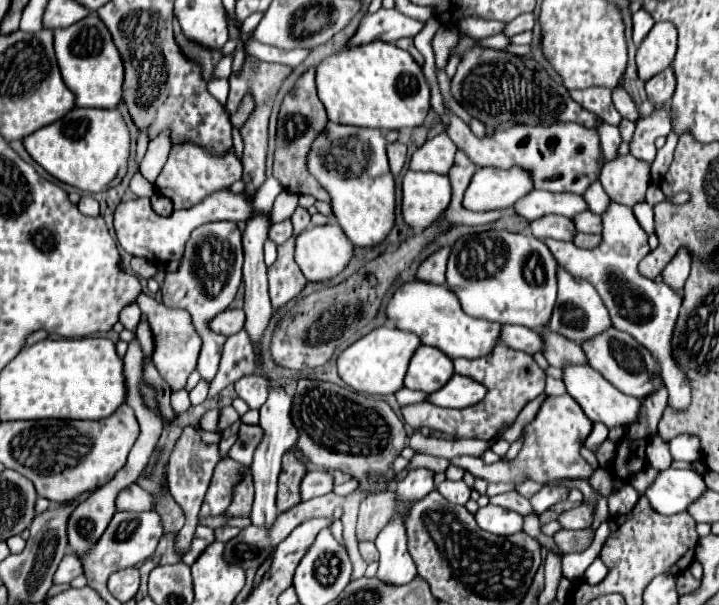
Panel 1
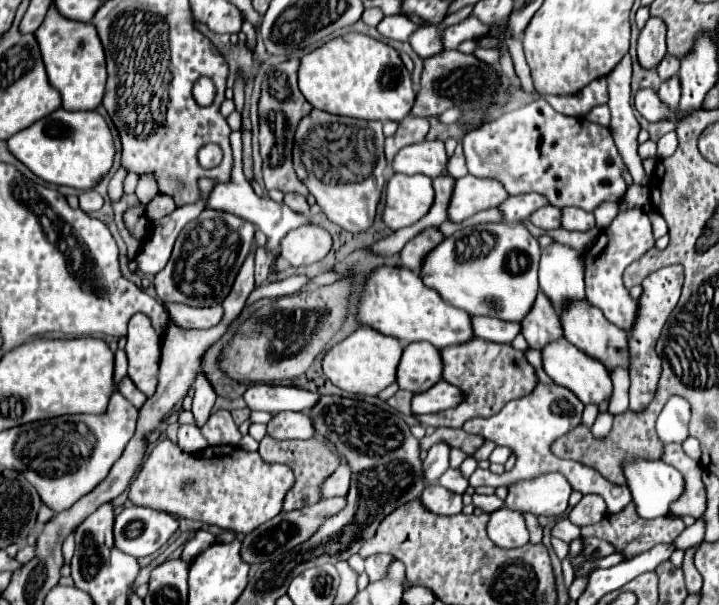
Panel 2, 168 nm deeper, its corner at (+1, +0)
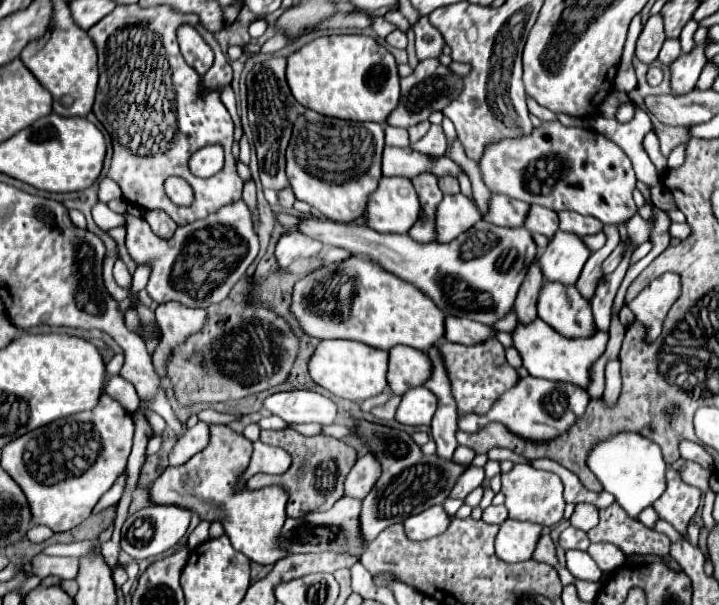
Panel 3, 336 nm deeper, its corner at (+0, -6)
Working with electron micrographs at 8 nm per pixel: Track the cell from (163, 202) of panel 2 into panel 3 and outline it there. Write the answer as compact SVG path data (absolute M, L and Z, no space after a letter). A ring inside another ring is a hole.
M151 210L151 212L145 212L145 220L149 222L151 230L159 236L159 238L171 238L177 230L177 224L161 210Z

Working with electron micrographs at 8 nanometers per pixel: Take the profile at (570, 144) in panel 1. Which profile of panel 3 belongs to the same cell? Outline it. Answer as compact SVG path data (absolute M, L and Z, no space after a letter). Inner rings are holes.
M543 122L527 138L487 146L479 170L491 192L501 192L527 204L541 204L555 212L573 210L599 218L603 224L627 222L637 214L637 204L633 202L637 178L631 160L615 142L585 128Z

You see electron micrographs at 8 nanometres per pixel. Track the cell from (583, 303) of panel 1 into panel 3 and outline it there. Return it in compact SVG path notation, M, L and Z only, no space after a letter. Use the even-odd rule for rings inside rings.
M557 230L549 240L547 250L541 254L539 264L545 280L557 280L561 284L575 284L591 250L585 246L581 236Z

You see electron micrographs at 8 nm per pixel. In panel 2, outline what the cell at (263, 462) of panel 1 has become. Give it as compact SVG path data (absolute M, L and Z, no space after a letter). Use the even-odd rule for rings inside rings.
M282 412L274 414L268 422L270 438L298 438L306 440L314 436L312 420L306 412Z

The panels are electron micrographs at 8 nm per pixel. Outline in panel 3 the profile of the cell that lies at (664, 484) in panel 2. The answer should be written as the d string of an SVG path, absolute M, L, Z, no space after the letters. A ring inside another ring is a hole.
M617 432L611 438L595 444L589 450L587 466L599 478L603 490L613 494L631 518L637 518L643 508L651 506L665 492L667 464L661 448L637 432Z

